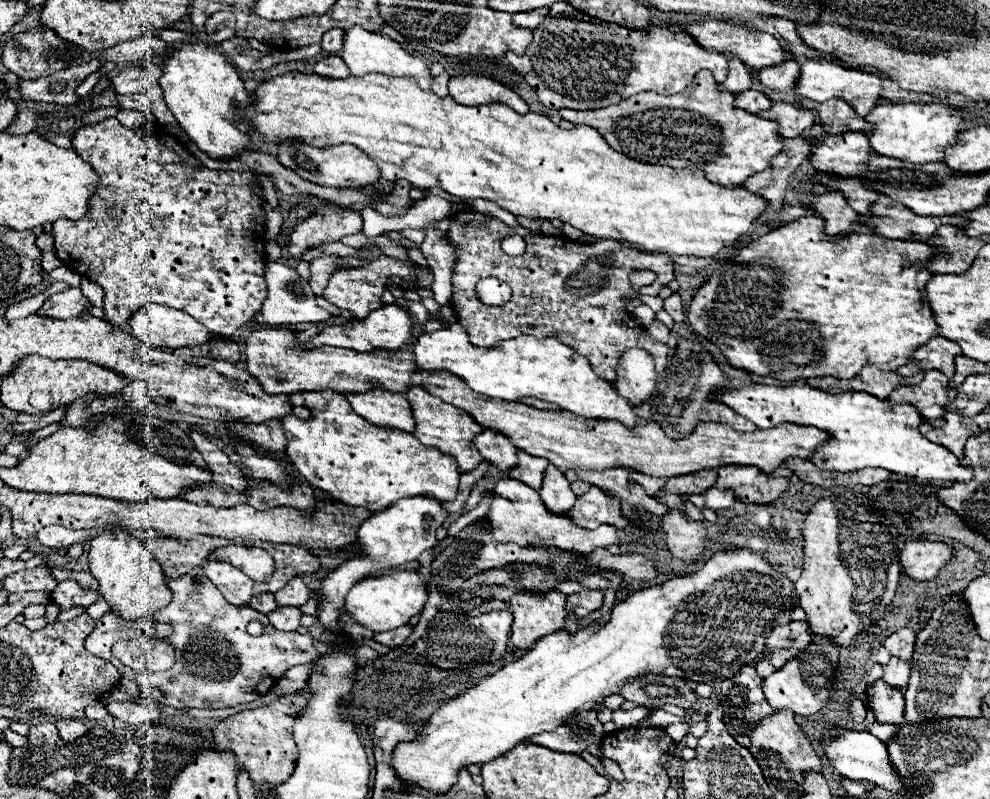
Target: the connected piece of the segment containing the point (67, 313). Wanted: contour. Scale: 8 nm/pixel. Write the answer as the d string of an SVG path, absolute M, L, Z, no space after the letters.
M70 287L66 291L56 293L50 299L46 299L38 313L56 317L56 319L70 319L70 317L80 315L86 309L90 309L90 305L88 305L88 299L82 295L80 287Z

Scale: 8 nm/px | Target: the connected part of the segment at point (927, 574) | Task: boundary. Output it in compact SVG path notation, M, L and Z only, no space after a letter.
M914 539L906 541L900 563L904 571L918 581L934 579L938 571L954 557L954 549L944 541L924 541Z

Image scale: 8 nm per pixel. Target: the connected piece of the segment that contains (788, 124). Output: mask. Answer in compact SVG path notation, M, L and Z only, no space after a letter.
M784 101L774 103L768 111L758 113L758 115L764 119L778 121L780 123L778 131L782 137L800 137L806 129L810 129L814 125L814 119L816 119L816 115L812 111L796 107L792 103L784 103Z

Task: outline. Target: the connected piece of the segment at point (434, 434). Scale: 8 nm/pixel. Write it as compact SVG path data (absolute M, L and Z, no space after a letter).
M408 389L406 397L410 401L412 415L416 419L416 433L414 435L422 445L436 447L442 453L456 457L462 473L466 473L470 469L476 469L480 465L482 457L480 457L480 451L474 447L472 437L476 433L480 433L482 427L476 425L476 421L472 421L472 417L468 417L468 413L464 413L462 409L456 409L454 405L448 405L448 403L440 401L438 397L432 397L426 389Z

